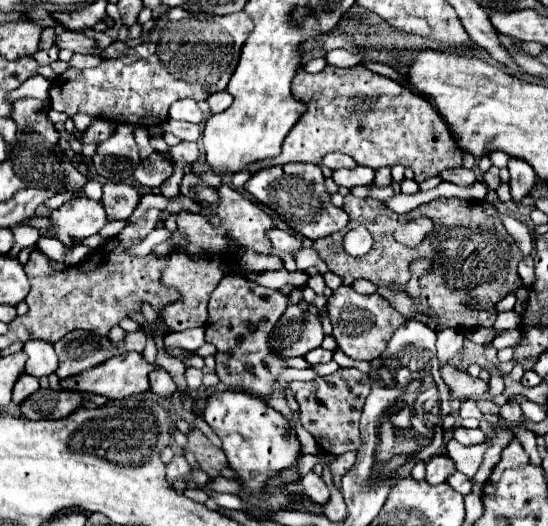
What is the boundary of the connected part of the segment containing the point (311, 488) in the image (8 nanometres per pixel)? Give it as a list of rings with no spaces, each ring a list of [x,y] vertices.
[[[312,470],[297,483],[290,483],[285,486],[285,490],[290,492],[300,491],[320,505],[325,505],[330,498],[328,486],[322,477],[316,475]]]

